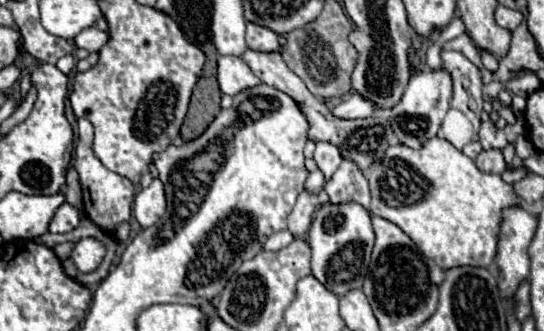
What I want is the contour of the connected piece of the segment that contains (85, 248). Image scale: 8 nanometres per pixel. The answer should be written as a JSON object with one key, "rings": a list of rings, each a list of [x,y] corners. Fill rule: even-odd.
{"rings":[[[81,239],[75,245],[75,249],[71,253],[71,259],[73,259],[75,267],[81,273],[93,273],[99,267],[103,255],[105,255],[105,247],[99,241],[95,241],[95,239]]]}

